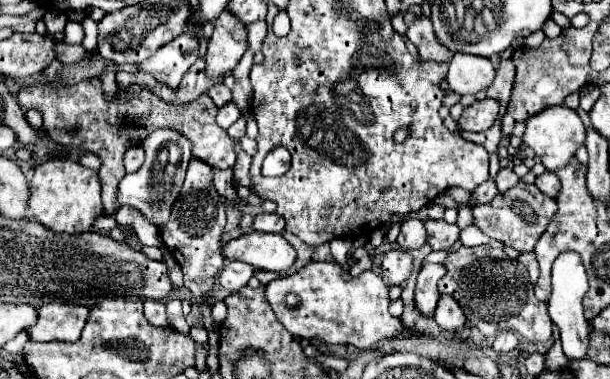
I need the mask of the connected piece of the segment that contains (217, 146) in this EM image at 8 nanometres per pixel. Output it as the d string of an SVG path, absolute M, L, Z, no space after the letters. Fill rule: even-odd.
M101 78L83 80L73 86L25 86L17 92L17 102L25 108L37 108L43 114L43 126L49 132L49 138L61 146L79 148L85 152L93 152L101 158L99 178L103 182L103 206L105 212L113 214L115 208L115 188L119 180L125 176L123 154L127 148L143 142L157 128L171 128L183 134L193 144L193 156L207 162L213 168L233 168L235 150L227 130L219 128L215 122L217 106L213 100L203 94L197 100L185 106L169 106L153 92L131 84L127 88L117 86L117 94L109 100L103 94Z

